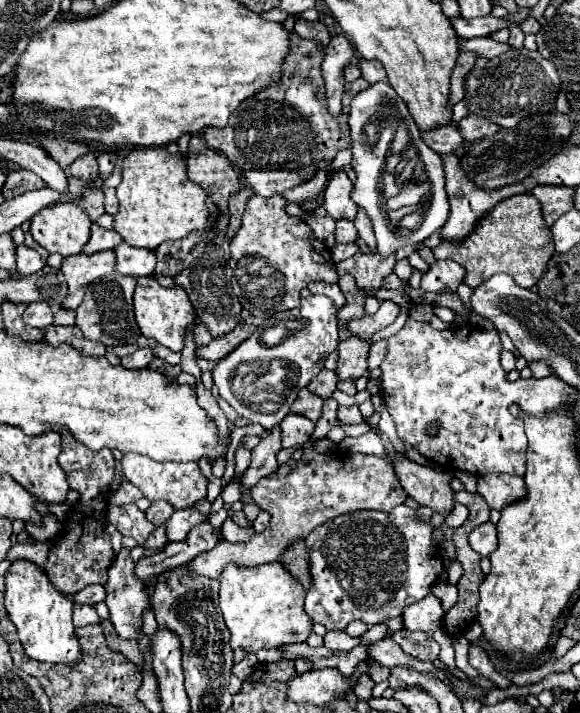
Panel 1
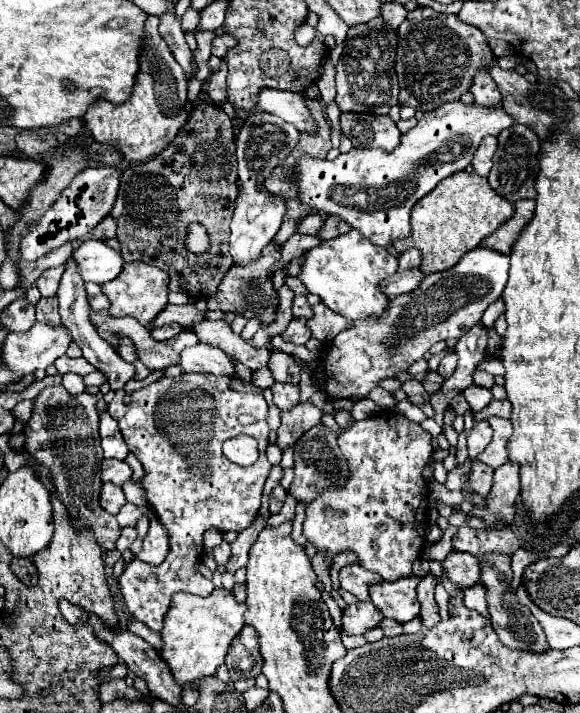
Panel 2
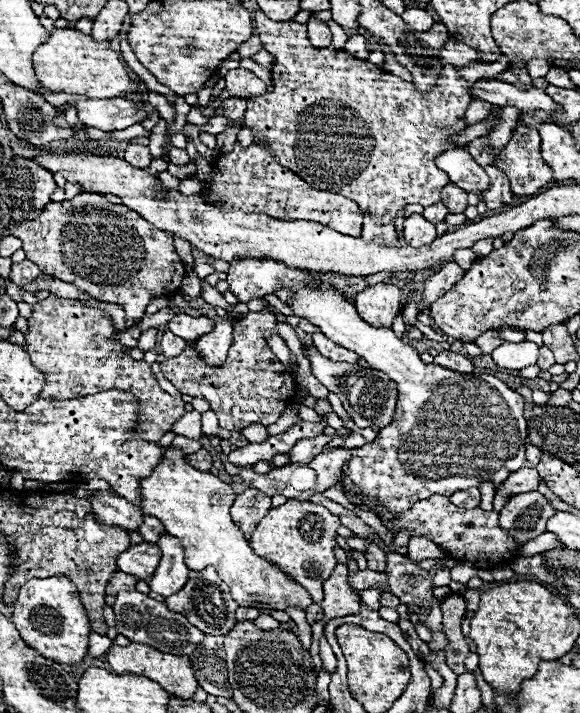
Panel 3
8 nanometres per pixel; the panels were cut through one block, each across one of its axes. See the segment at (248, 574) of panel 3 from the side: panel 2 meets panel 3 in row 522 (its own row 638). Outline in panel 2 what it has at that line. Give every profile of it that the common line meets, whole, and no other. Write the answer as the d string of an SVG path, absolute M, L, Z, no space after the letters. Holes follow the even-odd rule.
M216 588L210 596L194 596L194 594L176 594L172 606L164 618L164 628L160 632L164 646L160 656L170 666L172 676L178 684L190 684L206 676L214 676L216 668L224 664L224 656L230 648L230 642L244 628L244 612L246 604L236 602L232 590Z

